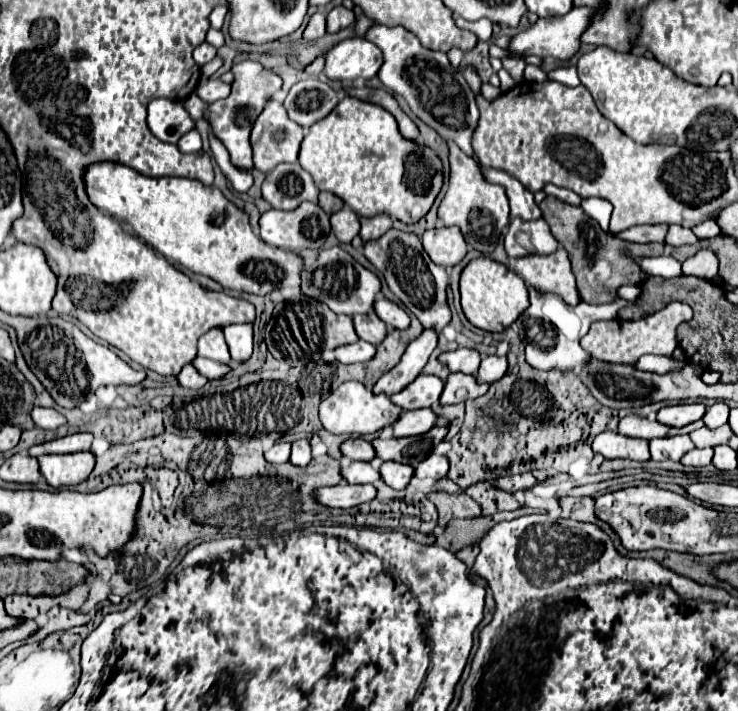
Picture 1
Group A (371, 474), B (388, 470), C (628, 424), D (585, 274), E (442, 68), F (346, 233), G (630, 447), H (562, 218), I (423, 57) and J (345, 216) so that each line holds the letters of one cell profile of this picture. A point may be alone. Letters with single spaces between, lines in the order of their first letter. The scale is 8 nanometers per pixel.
A
B
C
D H
E I
F J
G

